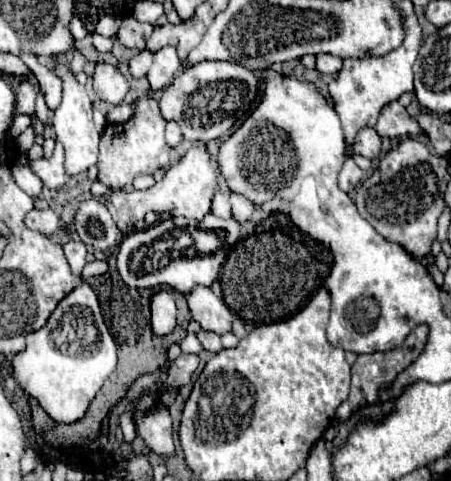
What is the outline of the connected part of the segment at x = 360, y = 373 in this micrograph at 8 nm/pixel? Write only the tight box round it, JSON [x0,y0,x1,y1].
[337,324,427,420]

